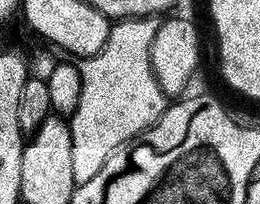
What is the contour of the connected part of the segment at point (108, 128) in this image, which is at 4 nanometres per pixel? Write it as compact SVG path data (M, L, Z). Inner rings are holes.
M150 16L117 20L109 27L106 42L95 56L79 65L82 98L70 117L77 183L89 181L98 174L113 151L137 135L138 129L155 124L164 113L166 97L152 69L152 43L157 27L157 21Z

